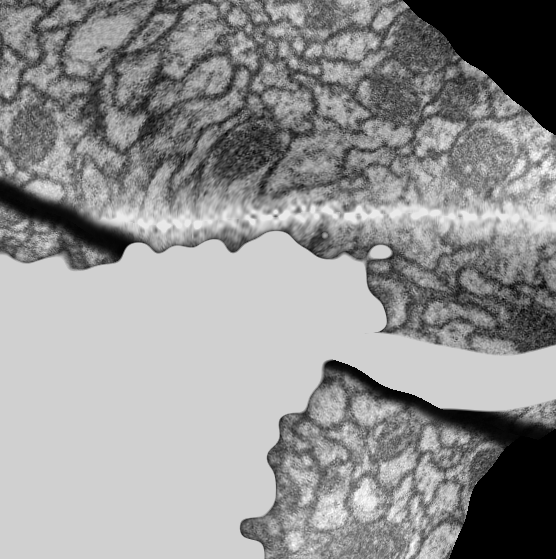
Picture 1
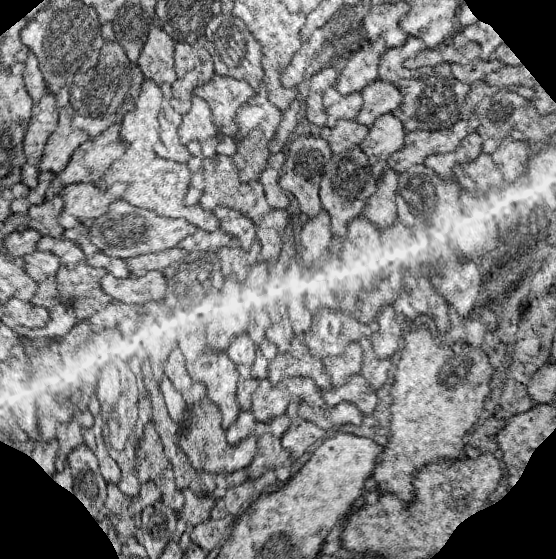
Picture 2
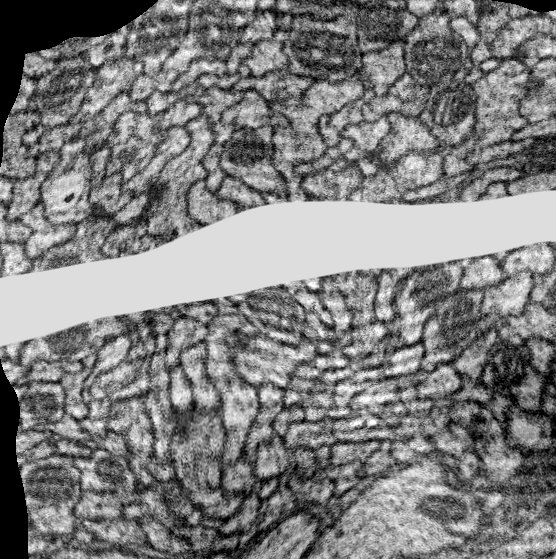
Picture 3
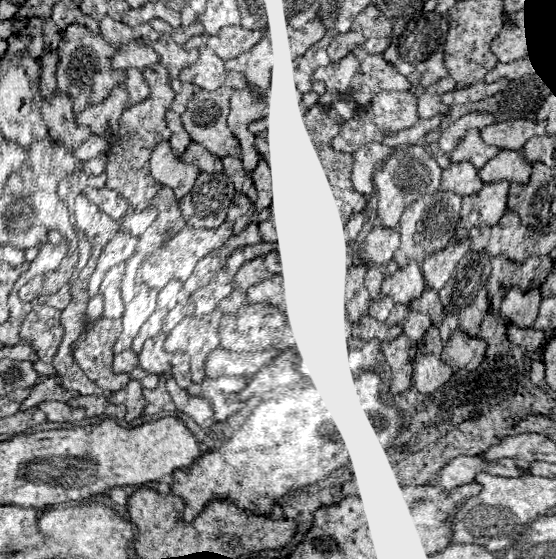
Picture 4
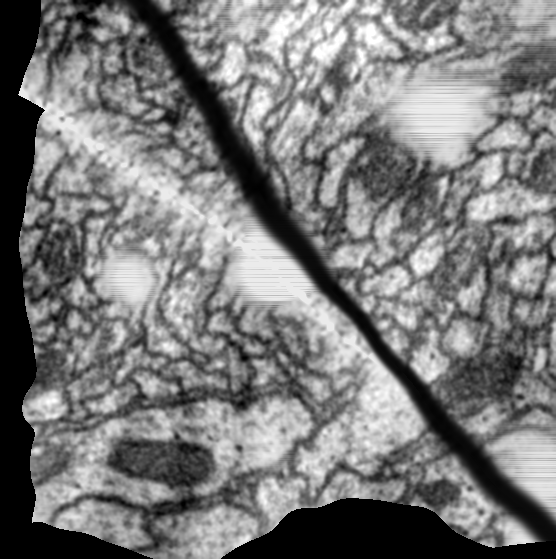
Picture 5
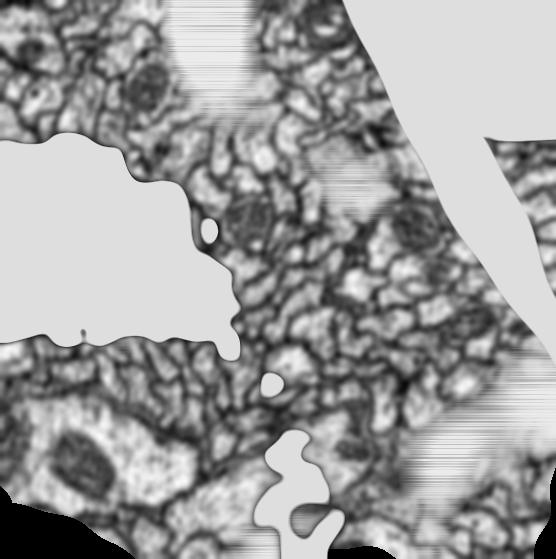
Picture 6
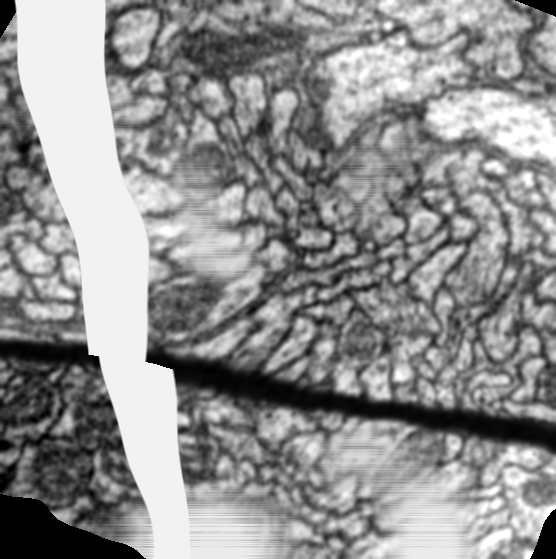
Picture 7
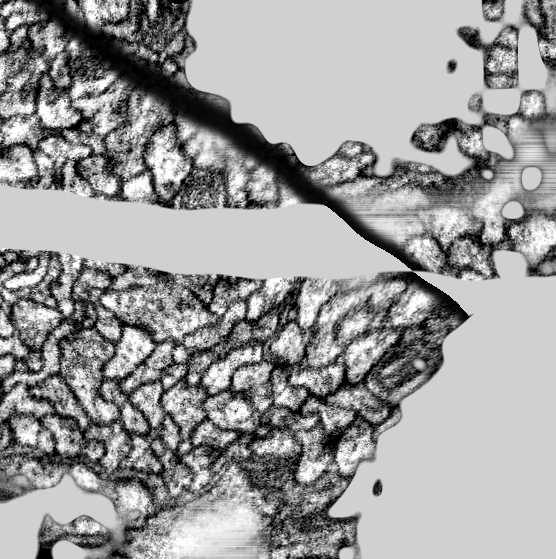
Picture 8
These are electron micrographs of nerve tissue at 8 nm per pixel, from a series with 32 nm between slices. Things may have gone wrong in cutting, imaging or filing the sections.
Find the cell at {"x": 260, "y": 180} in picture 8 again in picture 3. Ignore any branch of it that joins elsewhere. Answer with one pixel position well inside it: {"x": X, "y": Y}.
{"x": 333, "y": 301}

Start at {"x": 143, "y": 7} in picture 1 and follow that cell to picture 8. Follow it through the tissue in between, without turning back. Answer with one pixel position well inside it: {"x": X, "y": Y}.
{"x": 19, "y": 98}

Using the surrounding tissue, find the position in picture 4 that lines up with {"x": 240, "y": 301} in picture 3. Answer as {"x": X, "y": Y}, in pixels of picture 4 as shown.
{"x": 183, "y": 193}

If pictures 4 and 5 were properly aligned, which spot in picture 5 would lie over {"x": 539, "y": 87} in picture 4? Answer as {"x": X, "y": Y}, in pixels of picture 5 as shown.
{"x": 554, "y": 53}

